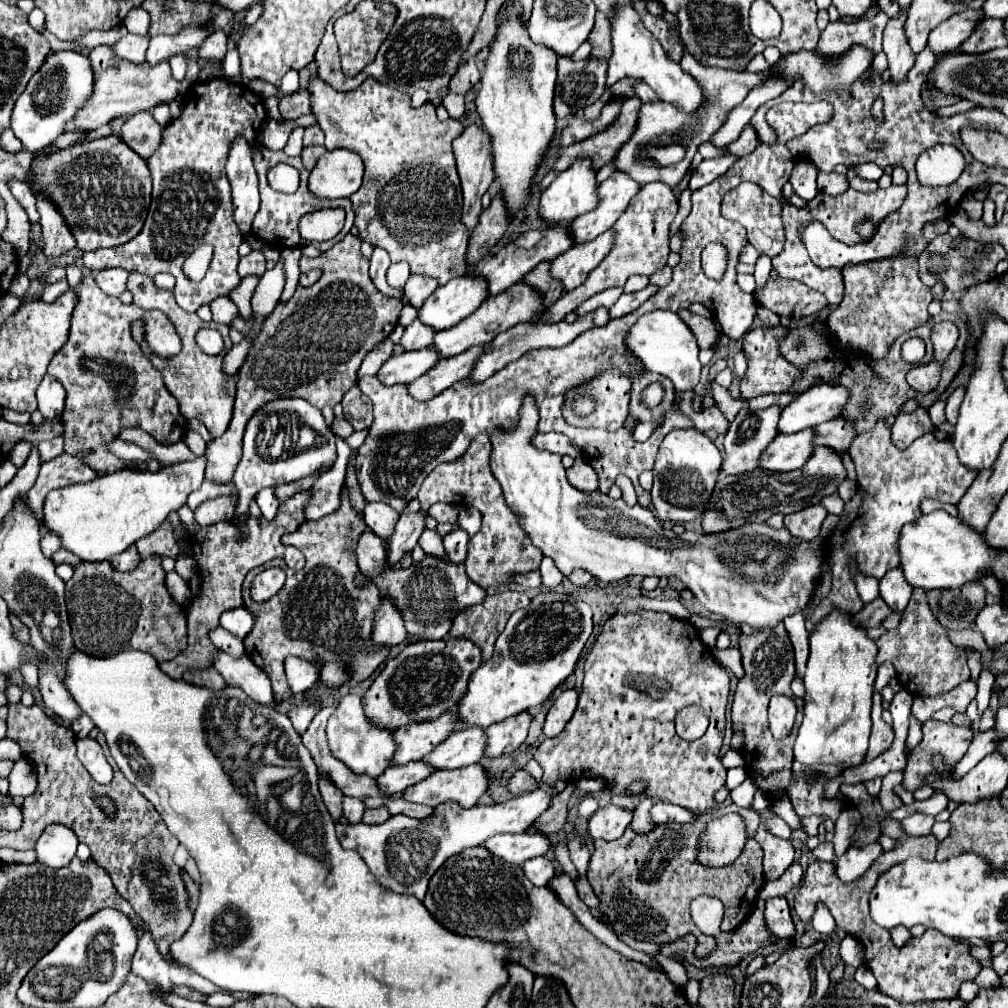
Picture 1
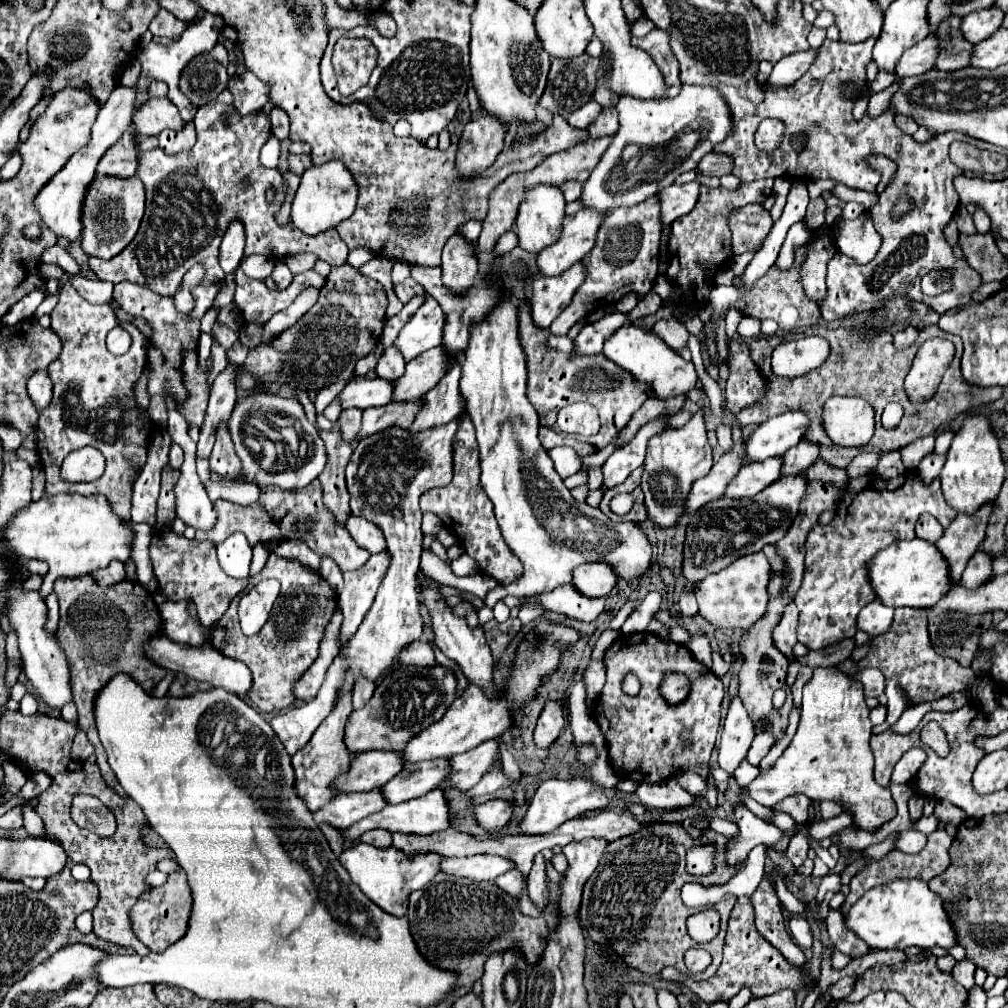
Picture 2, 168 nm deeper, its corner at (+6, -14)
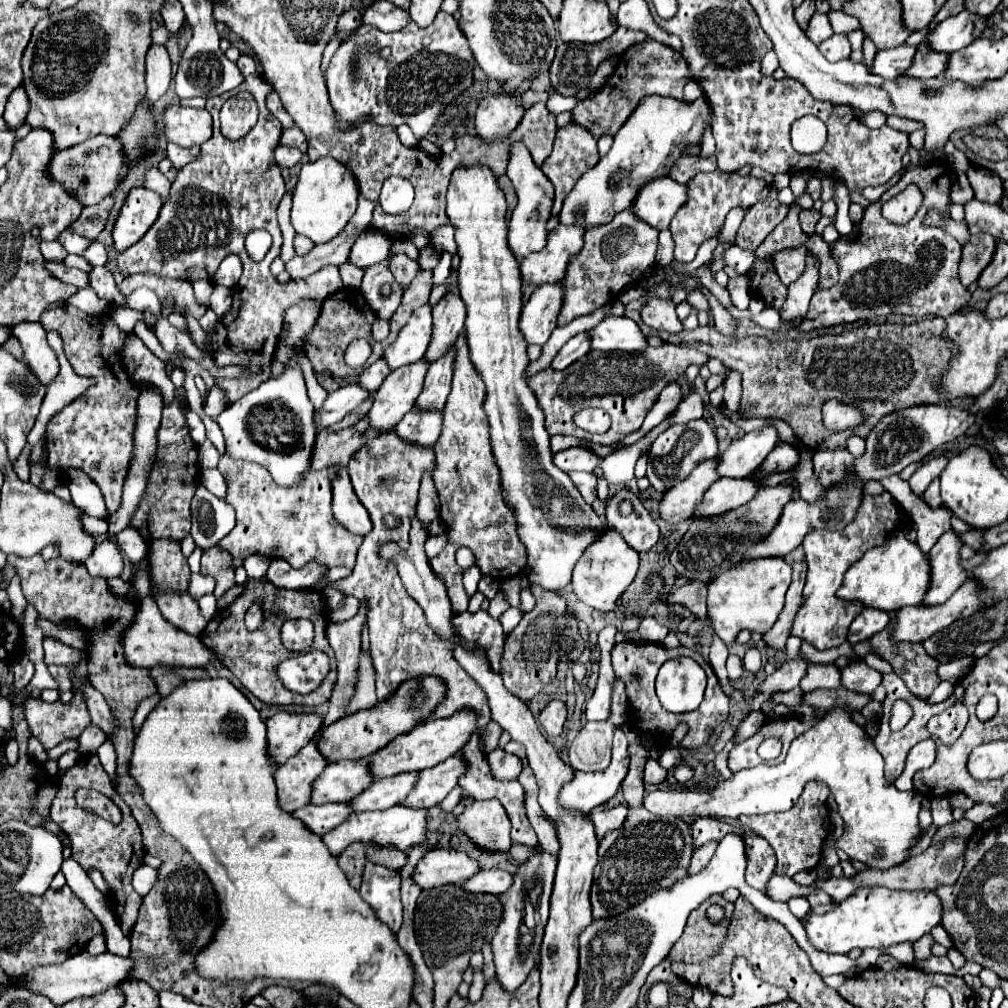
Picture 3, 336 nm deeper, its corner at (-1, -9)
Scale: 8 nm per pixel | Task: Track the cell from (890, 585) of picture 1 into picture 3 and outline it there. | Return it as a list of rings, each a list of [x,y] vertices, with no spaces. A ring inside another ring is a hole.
[[[863,608],[863,612],[853,620],[853,624],[847,630],[847,642],[857,644],[861,640],[869,640],[873,634],[885,630],[887,624],[889,624],[889,614],[883,614],[883,610]]]

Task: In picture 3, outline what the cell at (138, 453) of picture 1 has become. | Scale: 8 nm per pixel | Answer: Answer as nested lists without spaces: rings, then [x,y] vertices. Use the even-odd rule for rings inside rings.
[[[199,486],[195,492],[191,512],[193,512],[191,536],[195,540],[195,546],[201,550],[217,546],[235,526],[235,510],[225,500],[213,496],[203,486]]]

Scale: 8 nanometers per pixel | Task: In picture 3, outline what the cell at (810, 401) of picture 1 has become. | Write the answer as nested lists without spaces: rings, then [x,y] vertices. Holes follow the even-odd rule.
[[[771,426],[745,434],[743,438],[731,442],[719,456],[717,474],[721,478],[749,478],[777,442],[777,432]]]

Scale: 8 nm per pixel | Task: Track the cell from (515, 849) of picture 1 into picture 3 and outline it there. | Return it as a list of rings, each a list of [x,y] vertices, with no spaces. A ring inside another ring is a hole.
[[[429,850],[413,868],[413,882],[421,890],[439,888],[443,884],[461,884],[479,870],[477,862],[457,850]]]

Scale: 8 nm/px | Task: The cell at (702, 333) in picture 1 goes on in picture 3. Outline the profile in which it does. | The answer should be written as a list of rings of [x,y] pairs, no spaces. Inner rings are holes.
[[[649,296],[645,306],[641,308],[641,320],[655,330],[665,330],[677,334],[683,324],[675,314],[675,304],[671,300],[663,300],[659,296]]]

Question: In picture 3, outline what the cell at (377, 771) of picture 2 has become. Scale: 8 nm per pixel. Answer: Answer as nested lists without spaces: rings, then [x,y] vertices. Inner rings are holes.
[[[347,760],[327,764],[323,774],[313,782],[311,804],[321,806],[329,802],[349,802],[373,782],[365,760]]]

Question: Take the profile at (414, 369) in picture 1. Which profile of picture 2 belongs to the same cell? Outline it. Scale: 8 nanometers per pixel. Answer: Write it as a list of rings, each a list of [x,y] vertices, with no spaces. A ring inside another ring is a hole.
[[[374,375],[352,379],[340,393],[344,409],[346,407],[360,407],[360,409],[380,407],[392,401],[392,397],[394,397],[394,381],[380,379]]]

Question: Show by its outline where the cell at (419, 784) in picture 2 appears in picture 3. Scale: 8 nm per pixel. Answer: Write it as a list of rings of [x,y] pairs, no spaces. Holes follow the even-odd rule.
[[[399,774],[395,778],[383,778],[379,782],[371,782],[363,794],[357,794],[353,800],[349,800],[353,812],[365,812],[365,810],[385,810],[395,804],[399,804],[409,792],[411,786],[415,786],[415,774]]]

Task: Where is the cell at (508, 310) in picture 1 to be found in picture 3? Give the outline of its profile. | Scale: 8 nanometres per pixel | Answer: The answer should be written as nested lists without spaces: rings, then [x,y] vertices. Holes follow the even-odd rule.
[[[419,360],[397,368],[383,380],[383,386],[375,394],[375,402],[367,412],[371,430],[391,432],[399,418],[413,408],[419,390],[423,390],[423,374],[427,372],[427,366],[429,362]]]

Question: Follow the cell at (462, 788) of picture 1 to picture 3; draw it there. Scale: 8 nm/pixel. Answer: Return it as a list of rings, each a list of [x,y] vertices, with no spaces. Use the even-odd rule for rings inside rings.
[[[393,806],[377,812],[349,814],[343,824],[329,830],[321,840],[327,844],[333,856],[339,856],[353,842],[363,842],[363,844],[373,842],[377,846],[393,846],[397,850],[407,850],[425,840],[425,814],[427,810],[405,810],[403,806]]]

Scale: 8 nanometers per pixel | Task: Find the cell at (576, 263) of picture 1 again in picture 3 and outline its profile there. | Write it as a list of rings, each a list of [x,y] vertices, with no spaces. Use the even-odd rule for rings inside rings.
[[[559,282],[551,286],[539,286],[531,294],[519,318],[519,330],[527,344],[543,346],[549,340],[557,326],[559,302],[563,302],[563,290],[559,290]]]

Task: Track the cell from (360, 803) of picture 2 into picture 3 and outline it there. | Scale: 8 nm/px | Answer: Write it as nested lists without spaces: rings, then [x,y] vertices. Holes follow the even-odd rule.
[[[307,804],[305,808],[295,810],[291,816],[301,820],[313,834],[323,836],[327,830],[333,830],[343,822],[351,810],[347,810],[347,804],[331,804],[331,806],[311,806]]]

